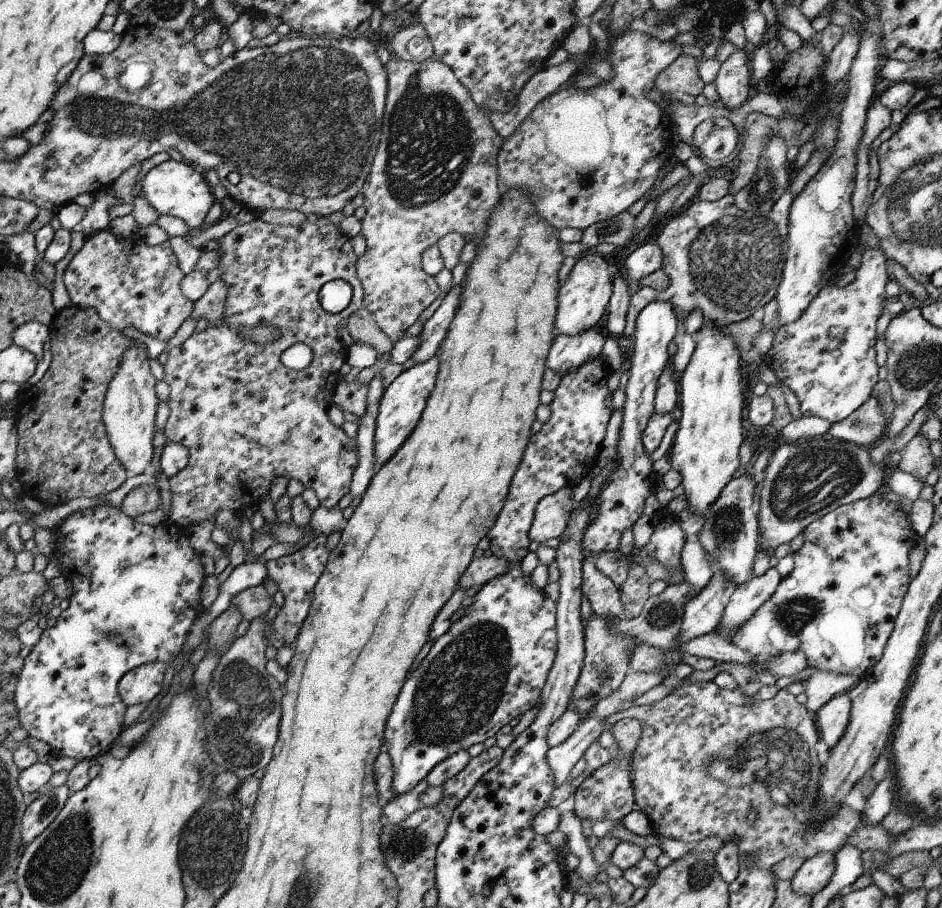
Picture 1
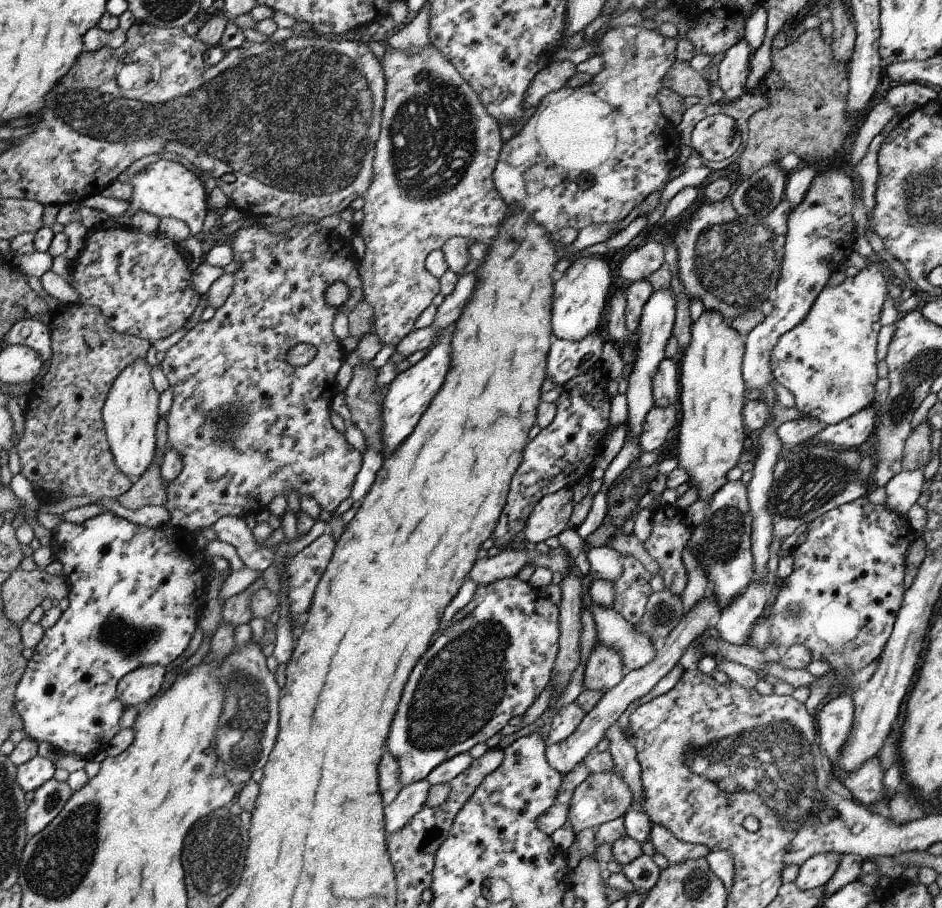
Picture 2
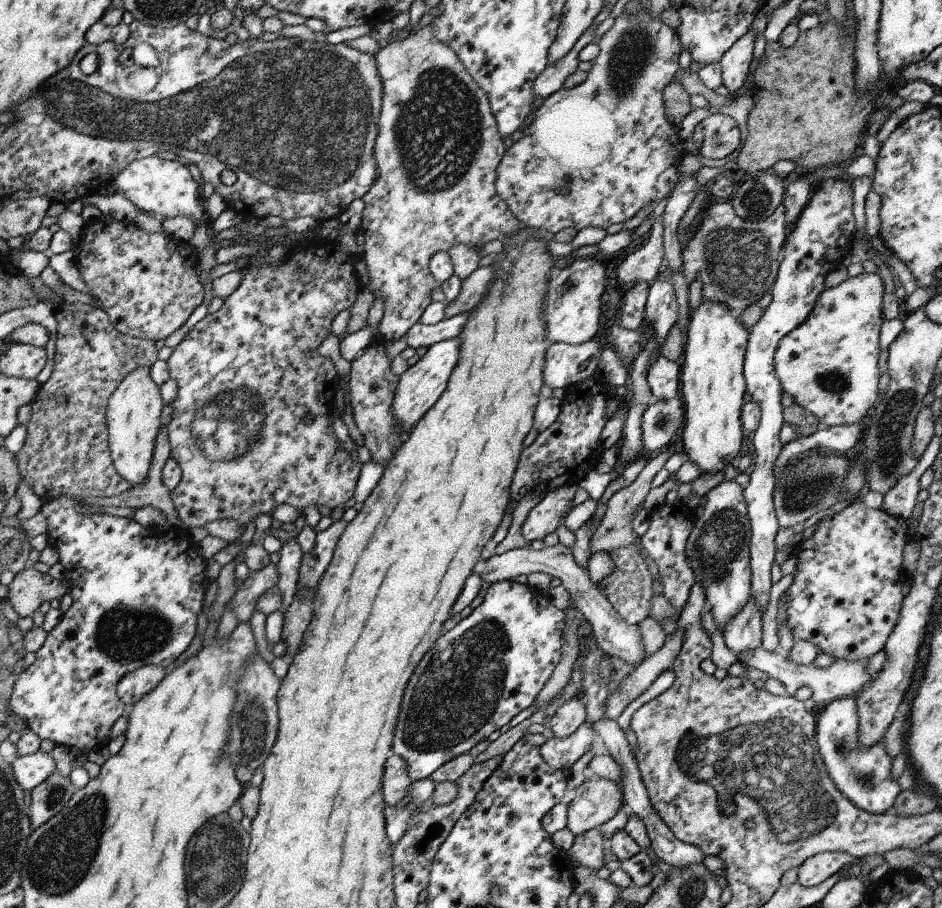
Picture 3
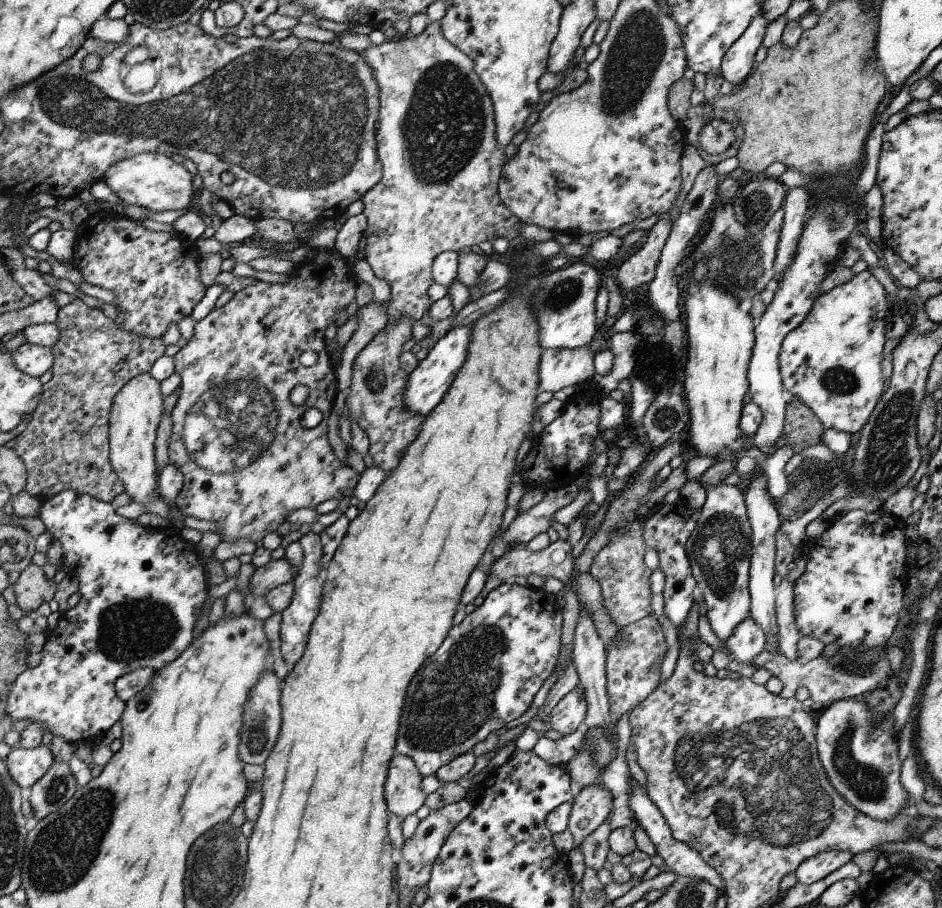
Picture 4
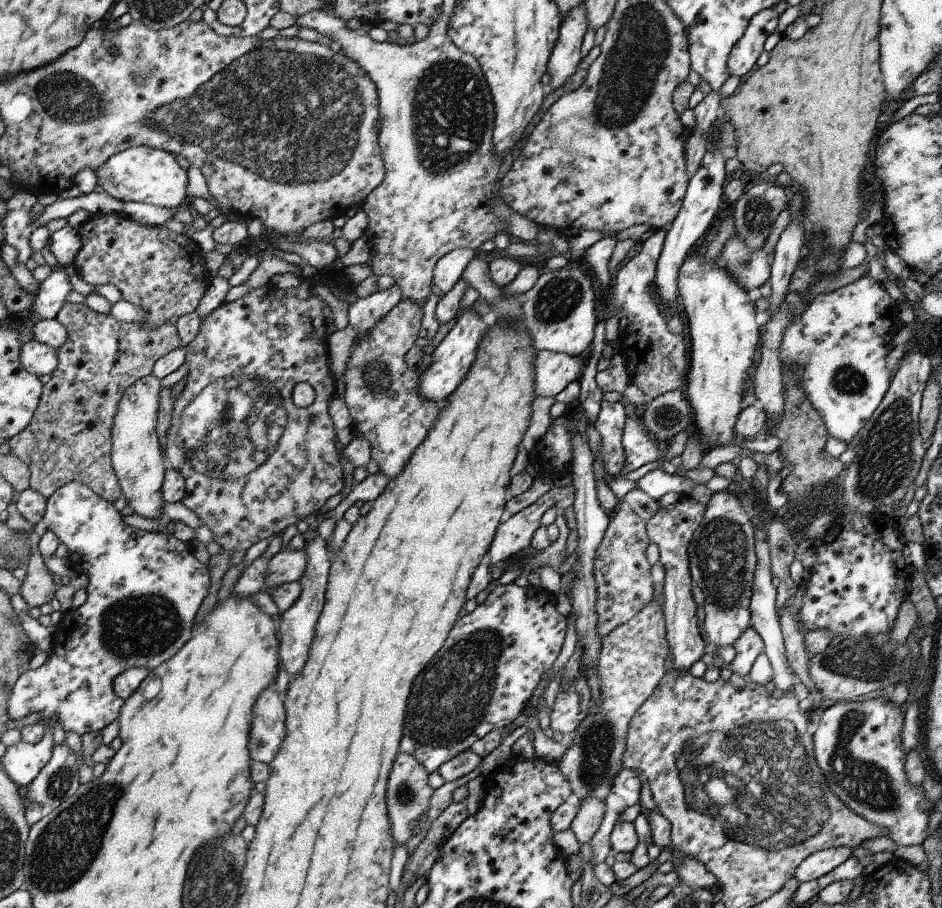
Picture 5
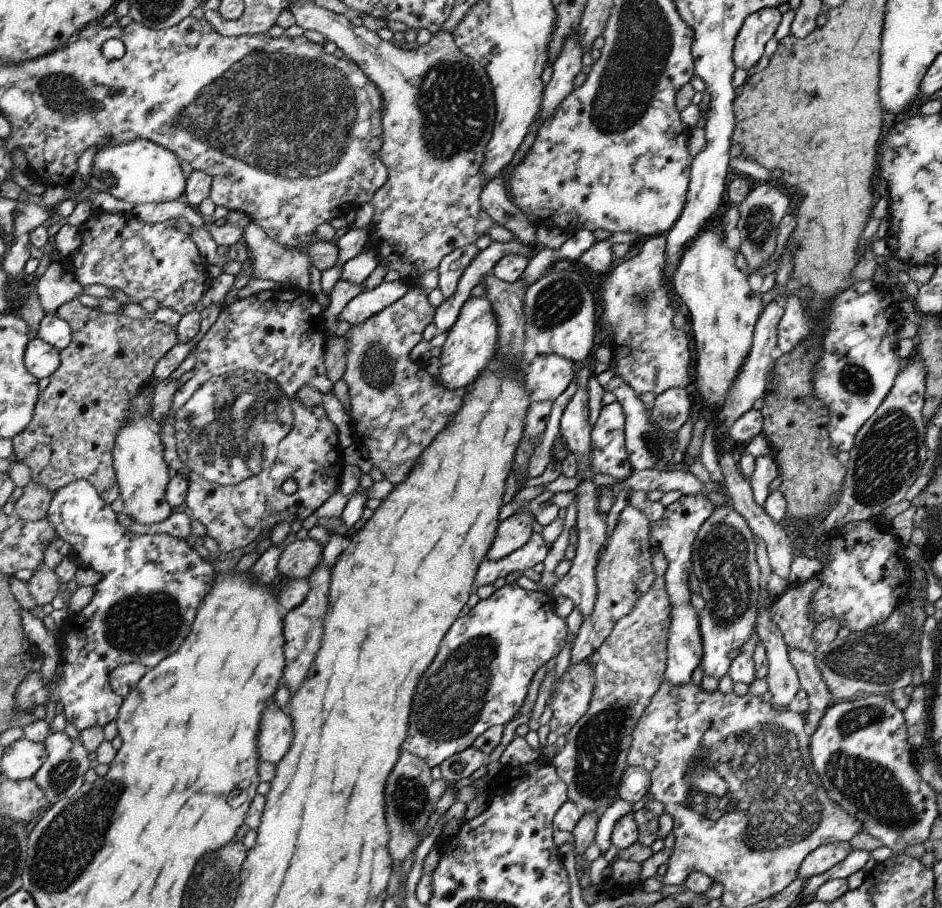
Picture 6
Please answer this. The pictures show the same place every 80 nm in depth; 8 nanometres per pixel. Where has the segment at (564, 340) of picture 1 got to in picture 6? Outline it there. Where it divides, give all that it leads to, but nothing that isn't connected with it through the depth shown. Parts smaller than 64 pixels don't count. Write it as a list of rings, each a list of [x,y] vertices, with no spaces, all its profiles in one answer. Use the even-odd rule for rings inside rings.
[[[558,354],[537,355],[523,379],[531,402],[555,401],[580,374],[574,363]]]

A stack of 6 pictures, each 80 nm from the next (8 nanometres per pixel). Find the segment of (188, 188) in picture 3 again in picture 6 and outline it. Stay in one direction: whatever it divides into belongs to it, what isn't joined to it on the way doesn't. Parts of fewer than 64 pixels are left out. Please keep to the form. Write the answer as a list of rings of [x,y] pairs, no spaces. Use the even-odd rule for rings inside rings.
[[[142,138],[103,147],[94,156],[85,199],[89,200],[88,197],[92,198],[98,192],[106,192],[132,205],[178,200],[184,194],[186,178],[176,156],[172,150]]]

